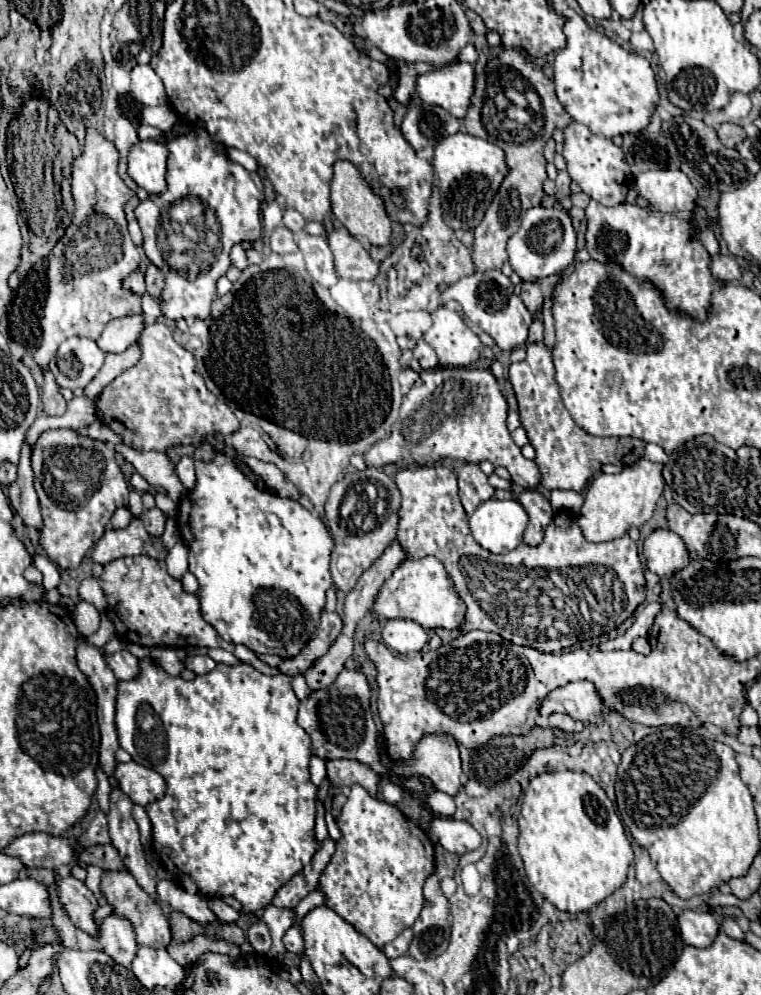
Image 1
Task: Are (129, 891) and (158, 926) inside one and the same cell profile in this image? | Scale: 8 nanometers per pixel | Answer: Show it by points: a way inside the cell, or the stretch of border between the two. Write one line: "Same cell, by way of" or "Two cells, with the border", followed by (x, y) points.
Same cell, by way of (143, 908)

